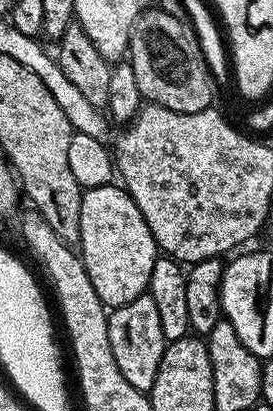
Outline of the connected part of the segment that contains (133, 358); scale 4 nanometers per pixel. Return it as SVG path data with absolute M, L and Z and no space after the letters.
M145 292L130 300L130 304L115 307L108 315L108 322L111 351L118 368L134 388L143 392L151 391L166 345L162 319L158 317L158 304L154 304L152 295Z

